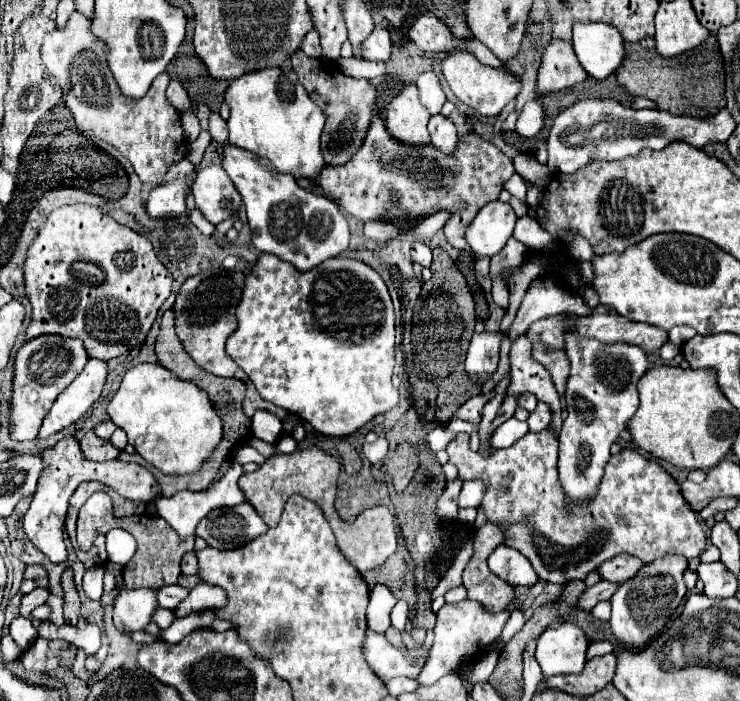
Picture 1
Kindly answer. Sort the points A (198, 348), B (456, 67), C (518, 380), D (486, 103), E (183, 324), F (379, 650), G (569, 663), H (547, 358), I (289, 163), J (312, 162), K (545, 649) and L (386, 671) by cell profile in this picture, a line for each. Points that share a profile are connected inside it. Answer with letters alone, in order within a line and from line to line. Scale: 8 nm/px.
A E
B D
C
F L
G K
H
I J

